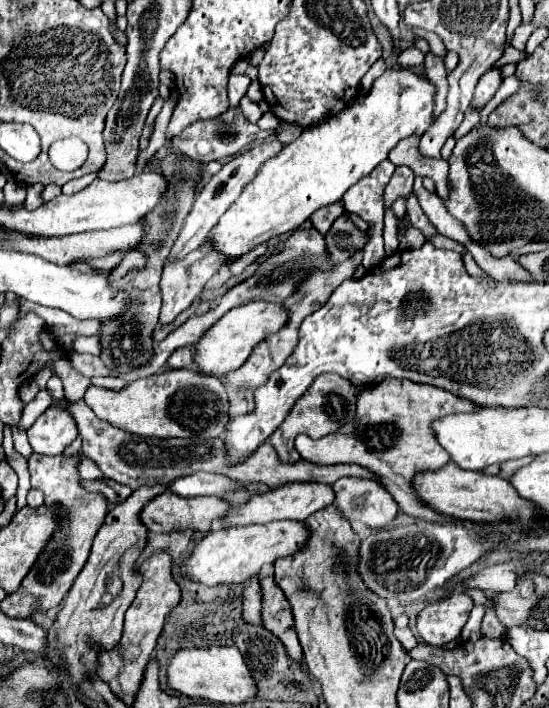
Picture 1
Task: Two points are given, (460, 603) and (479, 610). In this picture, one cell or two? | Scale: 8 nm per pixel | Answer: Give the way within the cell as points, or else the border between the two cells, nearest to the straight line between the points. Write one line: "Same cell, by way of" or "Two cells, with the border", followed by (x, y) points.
Two cells, with the border (460, 641), (461, 632), (469, 619), (470, 612), (475, 606)

